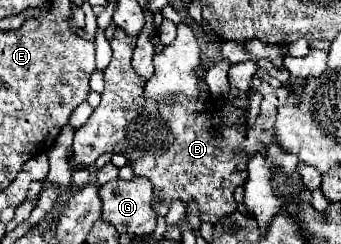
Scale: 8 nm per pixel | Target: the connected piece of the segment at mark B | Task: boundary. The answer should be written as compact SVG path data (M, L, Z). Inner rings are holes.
M116 28L114 36L110 40L110 46L114 50L114 56L112 56L112 62L108 64L108 68L104 70L106 86L104 86L104 92L102 92L102 102L92 112L88 122L84 126L80 126L74 134L72 164L76 168L90 168L100 154L104 154L104 152L122 152L122 154L128 156L128 160L132 160L132 168L134 168L136 176L146 176L152 182L152 186L162 192L162 202L154 200L154 204L152 204L154 210L158 212L158 216L166 216L168 204L174 198L178 198L178 200L192 200L194 198L198 202L202 222L216 224L222 216L232 214L236 210L234 188L244 184L246 176L248 176L246 174L246 160L256 152L264 152L266 140L270 140L272 134L274 134L276 110L278 110L280 104L286 104L286 100L290 96L290 90L286 86L274 88L264 78L254 76L252 88L256 88L264 96L256 126L248 128L246 124L242 124L238 128L224 128L222 126L220 106L216 104L216 100L202 102L202 100L190 100L186 96L176 96L174 106L168 106L168 104L156 106L152 100L144 100L142 94L144 94L144 84L146 82L134 72L132 62L130 62L132 52L136 48L136 36L128 36L128 34L122 32L122 28Z

